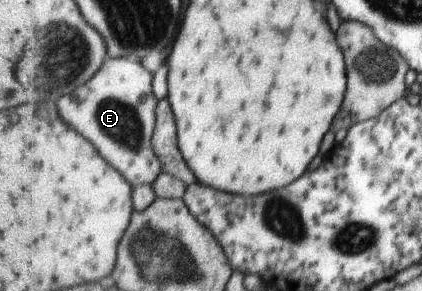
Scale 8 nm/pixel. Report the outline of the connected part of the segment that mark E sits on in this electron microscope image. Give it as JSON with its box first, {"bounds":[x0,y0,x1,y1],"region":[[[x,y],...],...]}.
{"bounds":[59,57,164,187],"region":[[[126,57],[107,58],[93,80],[59,100],[59,110],[63,120],[67,120],[67,124],[71,124],[77,132],[83,132],[83,136],[87,136],[87,140],[91,140],[95,148],[103,152],[103,158],[117,168],[134,187],[154,185],[164,172],[153,144],[158,111],[158,101],[153,94],[153,74],[141,61]]]}

